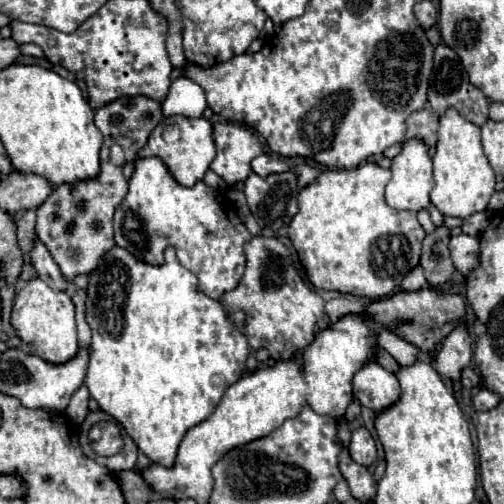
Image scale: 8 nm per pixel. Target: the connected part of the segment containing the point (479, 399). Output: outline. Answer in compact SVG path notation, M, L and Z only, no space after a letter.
M481 388L475 396L473 396L473 404L475 404L475 410L477 412L485 412L485 410L491 410L499 404L499 396L493 394L491 390L487 388Z

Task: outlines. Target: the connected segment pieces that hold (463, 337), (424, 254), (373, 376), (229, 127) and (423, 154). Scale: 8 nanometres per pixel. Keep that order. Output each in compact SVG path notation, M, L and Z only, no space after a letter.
M459 324L459 328L453 328L451 336L447 336L447 340L443 340L441 350L437 352L435 370L443 378L457 382L461 370L471 364L471 358L473 358L471 342L473 342L473 338L469 334L467 324Z
M445 224L437 226L431 234L425 236L421 248L421 268L431 288L439 290L441 284L447 284L455 272L449 256L449 228Z
M367 362L361 366L361 370L355 372L353 388L361 406L367 406L375 412L389 408L399 398L397 378L377 362Z
M221 122L213 126L217 156L211 170L221 176L229 186L245 180L251 174L251 160L263 154L259 138L245 126Z
M407 138L401 142L401 152L393 158L391 164L393 178L385 188L385 198L391 208L397 210L423 210L429 206L429 192L433 188L433 162L429 156L429 146L419 138Z

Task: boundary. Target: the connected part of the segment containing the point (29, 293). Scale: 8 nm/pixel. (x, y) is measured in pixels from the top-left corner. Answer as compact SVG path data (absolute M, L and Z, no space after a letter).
M39 278L23 282L19 286L13 302L11 324L21 338L21 350L35 354L49 364L63 364L79 352L77 328L75 328L75 306L69 294L51 290Z

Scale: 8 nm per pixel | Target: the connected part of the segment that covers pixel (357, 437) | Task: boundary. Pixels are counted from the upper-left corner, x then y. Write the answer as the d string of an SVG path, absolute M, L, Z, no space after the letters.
M365 426L355 428L353 436L351 436L351 444L349 444L349 454L353 458L353 462L363 464L363 466L371 466L375 462L375 440L371 438L371 434L367 432Z

